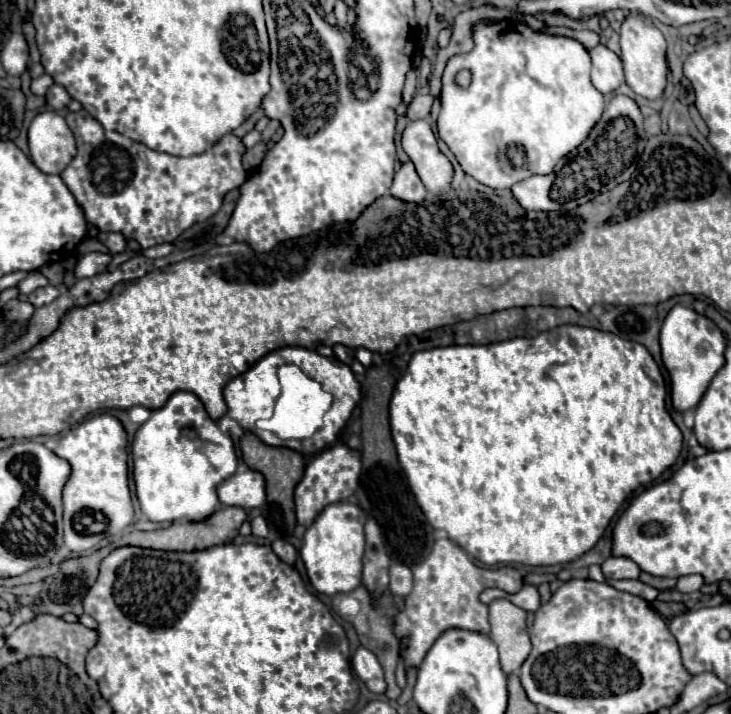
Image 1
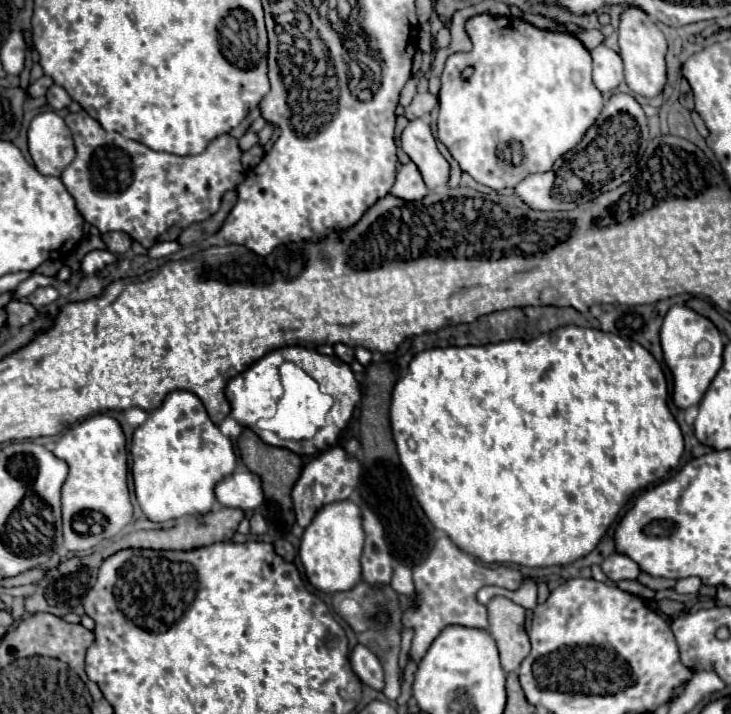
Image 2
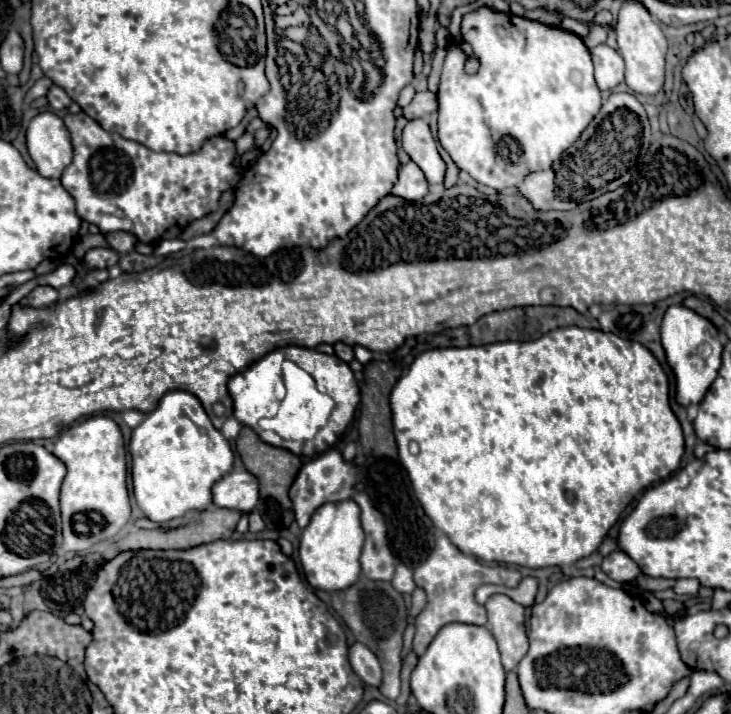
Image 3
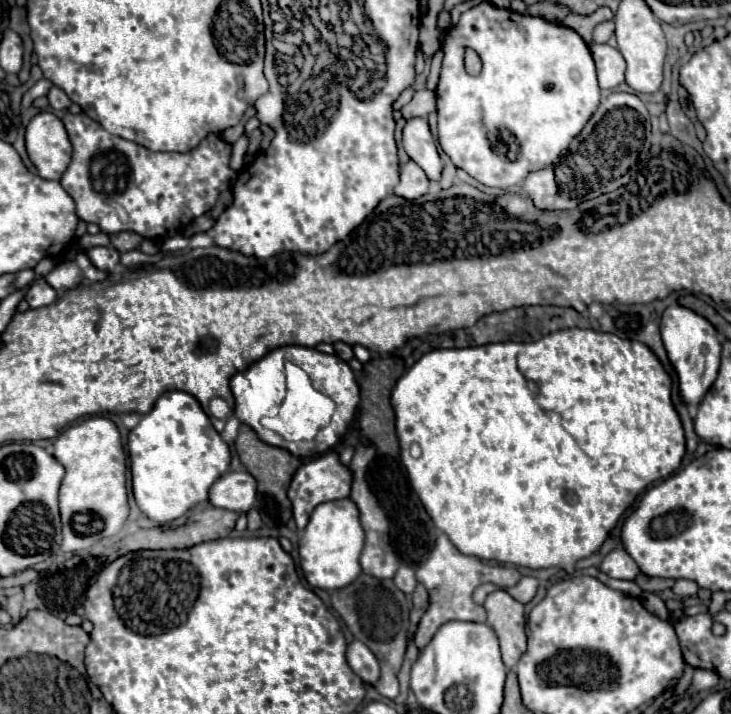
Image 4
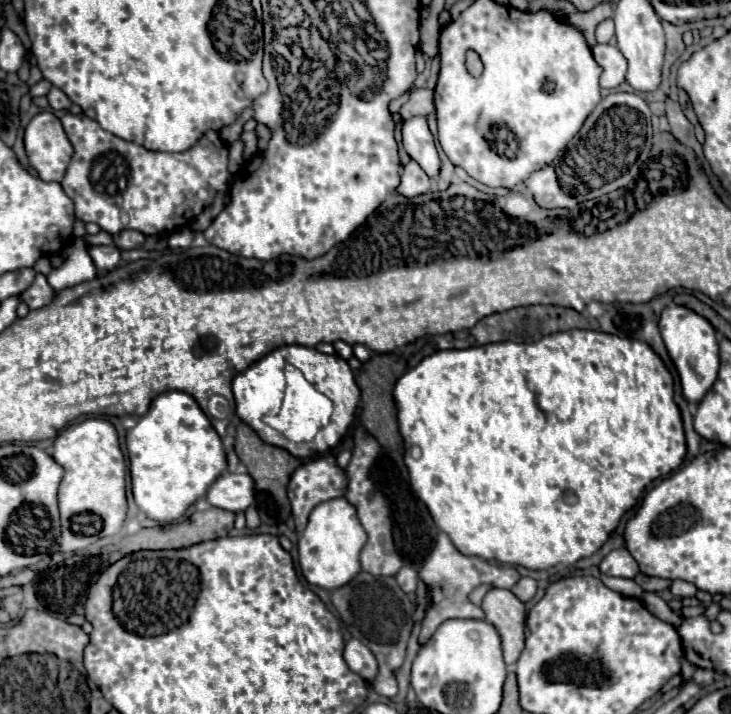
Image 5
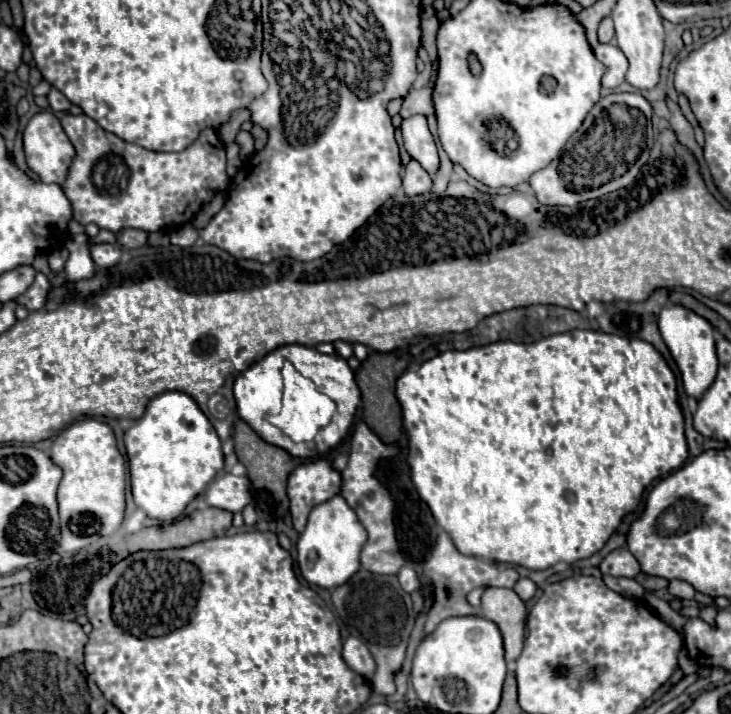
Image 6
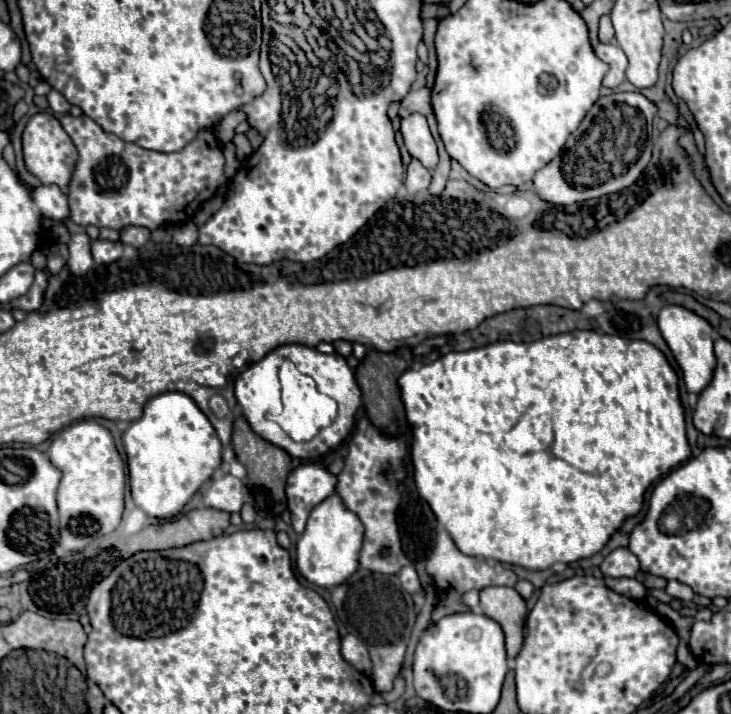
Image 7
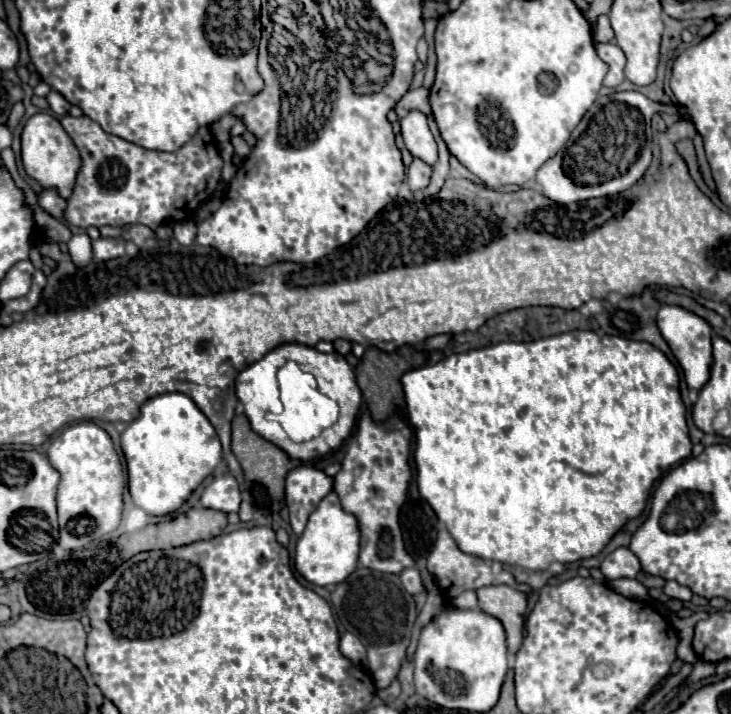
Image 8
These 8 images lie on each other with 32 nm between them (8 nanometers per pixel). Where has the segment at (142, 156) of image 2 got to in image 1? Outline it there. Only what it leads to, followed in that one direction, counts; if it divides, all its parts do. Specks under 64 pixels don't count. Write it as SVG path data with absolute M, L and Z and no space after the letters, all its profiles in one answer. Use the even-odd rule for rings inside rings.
M84 110L70 112L66 116L66 122L74 132L78 154L60 174L64 184L70 188L78 204L84 208L86 220L90 224L94 224L102 232L120 232L126 238L134 238L142 248L174 242L192 224L208 220L220 210L226 192L238 188L246 180L246 170L242 166L242 156L246 154L246 146L234 134L226 134L218 144L214 144L204 154L180 158L150 150L148 146L130 140L118 132L108 132L102 128L98 120L88 116L88 112Z

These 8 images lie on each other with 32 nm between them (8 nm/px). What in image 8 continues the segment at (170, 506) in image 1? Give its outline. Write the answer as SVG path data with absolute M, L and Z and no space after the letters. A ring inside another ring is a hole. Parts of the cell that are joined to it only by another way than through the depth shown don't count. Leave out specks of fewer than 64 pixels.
M180 392L150 398L142 406L140 418L128 424L120 440L128 464L130 496L138 508L152 516L176 512L222 460L216 430L192 398Z

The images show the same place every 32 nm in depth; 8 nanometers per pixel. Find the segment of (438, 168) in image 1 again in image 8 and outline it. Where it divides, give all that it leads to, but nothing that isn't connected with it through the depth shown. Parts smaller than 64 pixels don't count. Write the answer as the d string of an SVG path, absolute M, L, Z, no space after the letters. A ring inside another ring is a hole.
M412 110L408 116L404 116L400 120L402 124L402 138L406 148L410 150L410 154L414 158L424 160L428 166L434 166L438 160L438 150L436 150L436 142L434 136L428 128L426 116L422 112Z

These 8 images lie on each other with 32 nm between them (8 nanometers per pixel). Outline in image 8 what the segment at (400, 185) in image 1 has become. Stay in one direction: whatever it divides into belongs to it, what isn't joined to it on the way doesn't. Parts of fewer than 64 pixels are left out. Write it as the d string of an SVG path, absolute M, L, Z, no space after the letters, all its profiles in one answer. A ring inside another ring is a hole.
M414 158L412 164L408 166L408 188L412 192L424 190L430 182L430 174L432 174L432 168L428 164L424 164L422 160Z

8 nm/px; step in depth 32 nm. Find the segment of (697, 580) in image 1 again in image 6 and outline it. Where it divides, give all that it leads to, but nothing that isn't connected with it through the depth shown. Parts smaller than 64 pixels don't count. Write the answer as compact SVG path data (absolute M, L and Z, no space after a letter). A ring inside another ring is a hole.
M672 580L670 582L670 586L668 586L668 592L672 594L672 596L676 596L676 598L694 598L694 594L696 594L696 590L692 588L692 584L688 584L688 582L682 582L682 580Z

